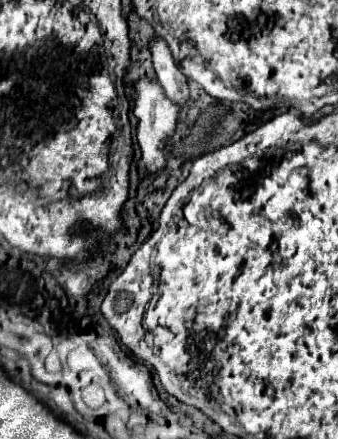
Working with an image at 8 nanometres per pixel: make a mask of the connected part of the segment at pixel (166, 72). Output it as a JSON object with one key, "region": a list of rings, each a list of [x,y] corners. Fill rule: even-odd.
{"region":[[[154,38],[154,42],[150,44],[150,50],[152,50],[152,60],[154,60],[154,70],[158,74],[158,82],[166,90],[166,96],[172,102],[178,102],[178,106],[188,104],[190,90],[188,90],[186,76],[178,70],[168,46],[160,38]]]}

